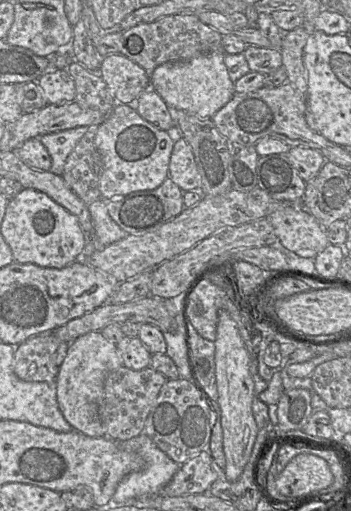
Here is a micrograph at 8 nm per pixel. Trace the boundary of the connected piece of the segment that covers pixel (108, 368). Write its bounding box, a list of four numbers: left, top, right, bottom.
[56,332,123,437]

